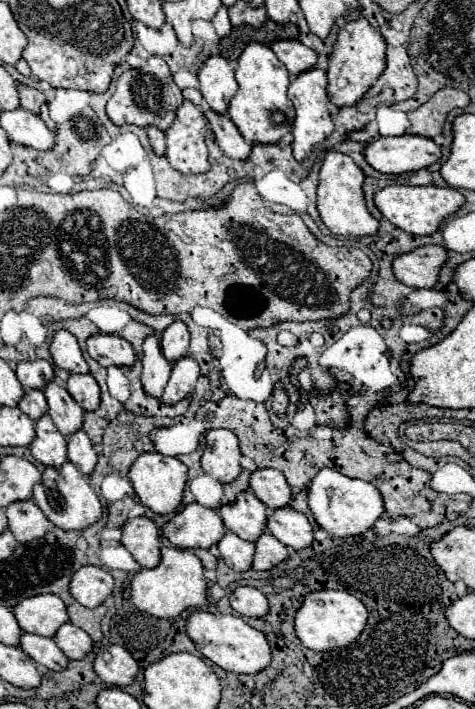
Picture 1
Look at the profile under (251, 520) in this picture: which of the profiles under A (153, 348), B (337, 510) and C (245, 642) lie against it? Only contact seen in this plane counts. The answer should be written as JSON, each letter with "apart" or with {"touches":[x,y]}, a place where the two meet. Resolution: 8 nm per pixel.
{"A":"apart","B":"apart","C":"apart"}

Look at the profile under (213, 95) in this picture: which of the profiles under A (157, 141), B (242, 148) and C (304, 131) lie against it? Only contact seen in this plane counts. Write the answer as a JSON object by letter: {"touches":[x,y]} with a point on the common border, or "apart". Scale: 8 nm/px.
{"A":"apart","B":{"touches":[214,110]},"C":"apart"}

